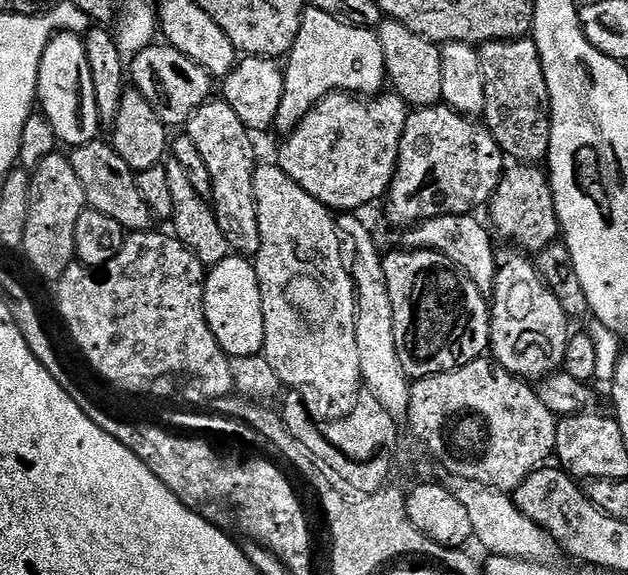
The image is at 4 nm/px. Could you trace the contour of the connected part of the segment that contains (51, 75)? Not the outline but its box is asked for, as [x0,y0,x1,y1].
[37,32,103,149]

